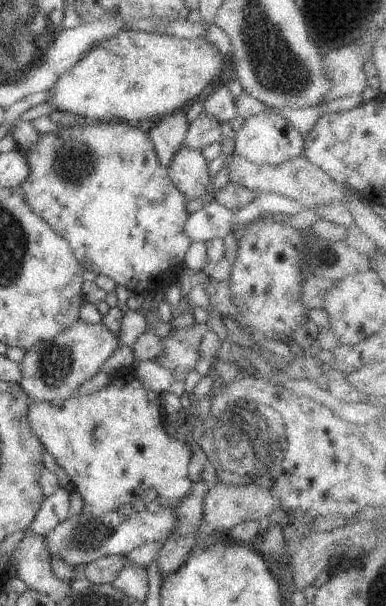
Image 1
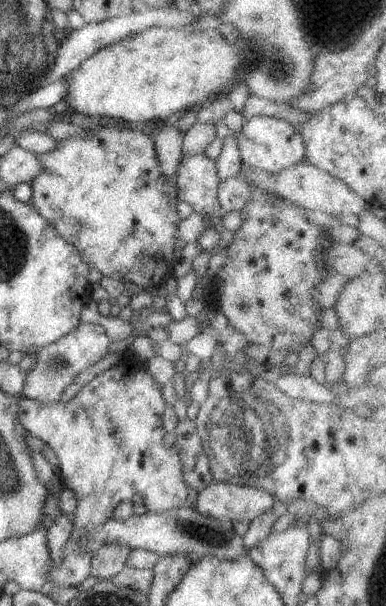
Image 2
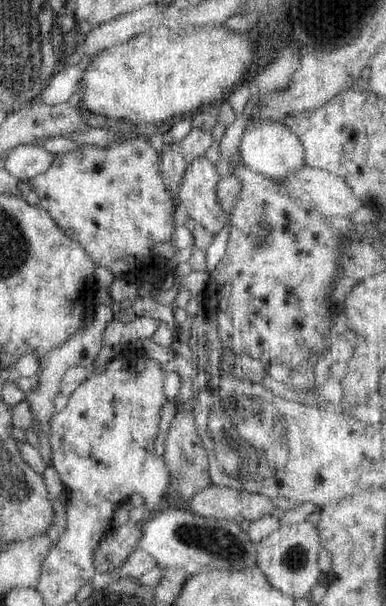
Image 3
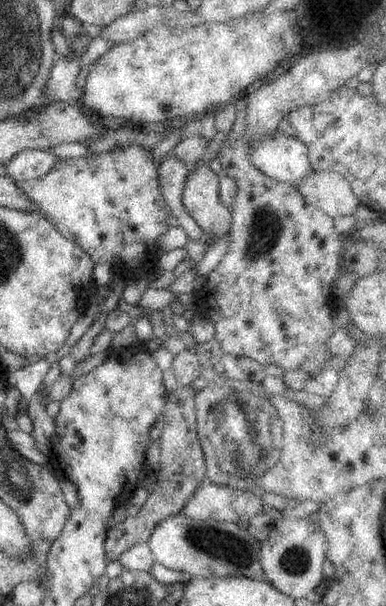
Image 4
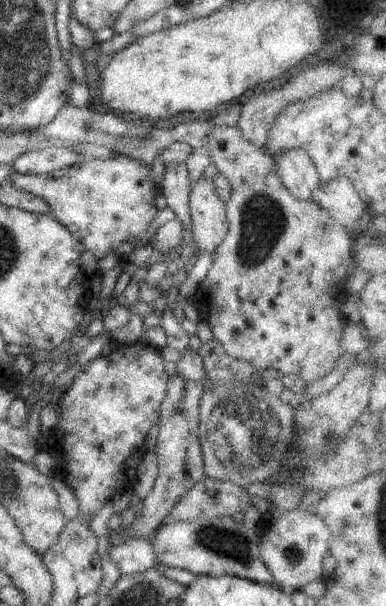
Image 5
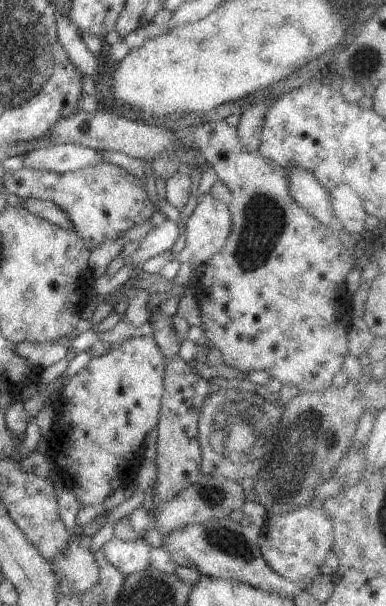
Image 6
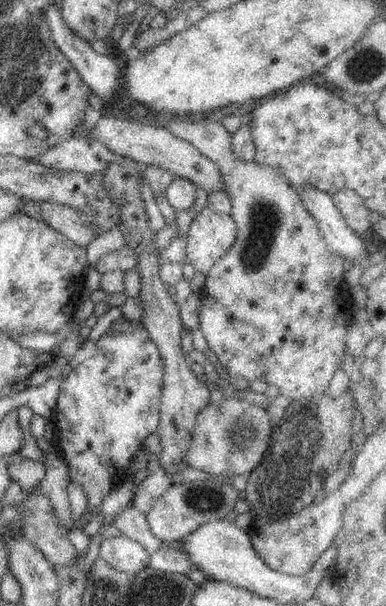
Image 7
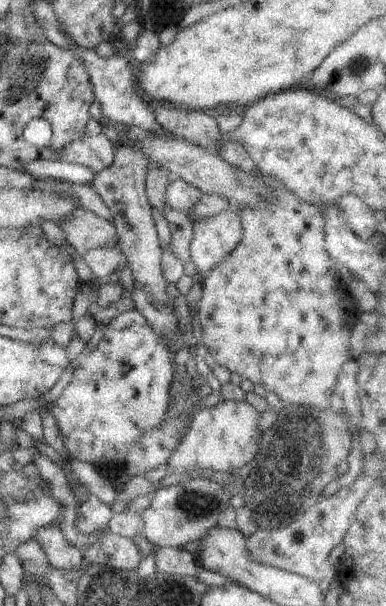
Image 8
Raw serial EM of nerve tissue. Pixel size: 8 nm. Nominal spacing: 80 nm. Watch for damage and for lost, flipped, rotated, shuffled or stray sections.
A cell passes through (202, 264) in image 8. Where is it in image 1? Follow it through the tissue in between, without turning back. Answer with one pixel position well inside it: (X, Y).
(189, 171)

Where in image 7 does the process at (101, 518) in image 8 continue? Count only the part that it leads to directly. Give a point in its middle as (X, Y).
(105, 408)

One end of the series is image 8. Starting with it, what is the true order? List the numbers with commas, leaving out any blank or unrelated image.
8, 7, 6, 5, 4, 3, 2, 1

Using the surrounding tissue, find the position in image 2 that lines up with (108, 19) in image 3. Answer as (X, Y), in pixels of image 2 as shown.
(107, 18)

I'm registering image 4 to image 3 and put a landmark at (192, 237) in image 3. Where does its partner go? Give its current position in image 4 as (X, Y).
(193, 237)

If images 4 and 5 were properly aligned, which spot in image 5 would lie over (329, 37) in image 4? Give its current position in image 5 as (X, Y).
(331, 37)

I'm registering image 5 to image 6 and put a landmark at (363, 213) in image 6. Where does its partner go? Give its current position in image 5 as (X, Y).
(363, 213)

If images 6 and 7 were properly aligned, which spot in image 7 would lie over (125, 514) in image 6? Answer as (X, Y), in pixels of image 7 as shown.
(124, 515)

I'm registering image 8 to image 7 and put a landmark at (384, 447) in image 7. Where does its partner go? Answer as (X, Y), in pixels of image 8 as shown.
(385, 451)

